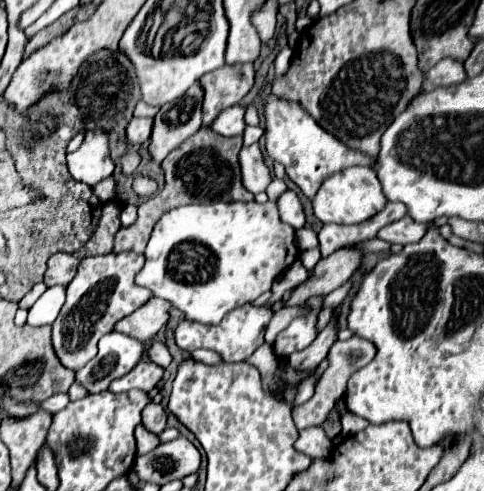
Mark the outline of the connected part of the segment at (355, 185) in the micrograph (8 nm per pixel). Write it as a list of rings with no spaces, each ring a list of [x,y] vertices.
[[[354,165],[346,167],[330,177],[324,179],[322,187],[312,199],[314,205],[314,215],[322,223],[340,223],[340,225],[352,225],[352,223],[362,223],[376,215],[378,211],[384,209],[386,197],[382,193],[380,181],[376,177],[376,167],[374,165]]]

